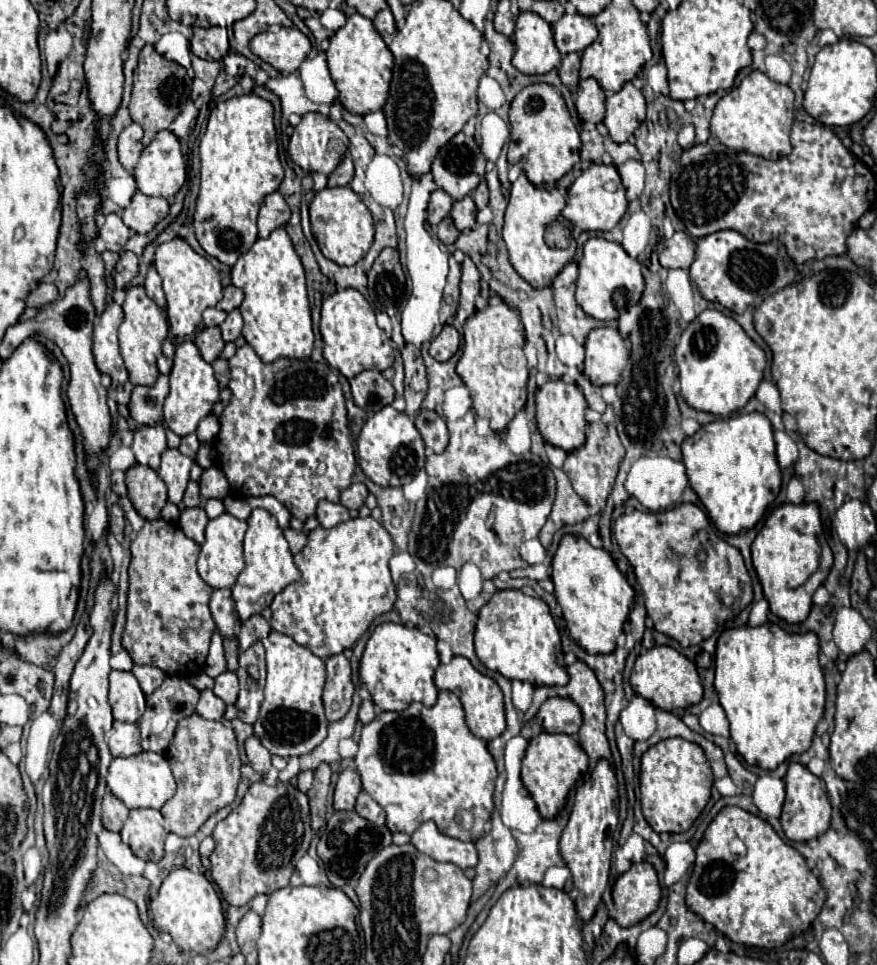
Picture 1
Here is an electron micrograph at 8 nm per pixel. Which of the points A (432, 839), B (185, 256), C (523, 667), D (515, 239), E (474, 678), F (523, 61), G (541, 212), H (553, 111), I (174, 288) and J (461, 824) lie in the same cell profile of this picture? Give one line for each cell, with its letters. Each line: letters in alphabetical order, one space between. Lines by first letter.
A
B I
C
D G
E
F
H
J

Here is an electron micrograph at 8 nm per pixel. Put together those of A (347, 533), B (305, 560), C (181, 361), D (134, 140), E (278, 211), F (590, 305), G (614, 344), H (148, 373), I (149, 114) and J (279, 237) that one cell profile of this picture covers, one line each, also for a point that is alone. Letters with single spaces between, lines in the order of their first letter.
A B
C
D
E
F
G
H
I
J

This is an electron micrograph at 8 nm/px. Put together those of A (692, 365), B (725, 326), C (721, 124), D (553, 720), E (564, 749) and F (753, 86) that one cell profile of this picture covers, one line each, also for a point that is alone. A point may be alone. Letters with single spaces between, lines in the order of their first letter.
A B
C F
D
E

